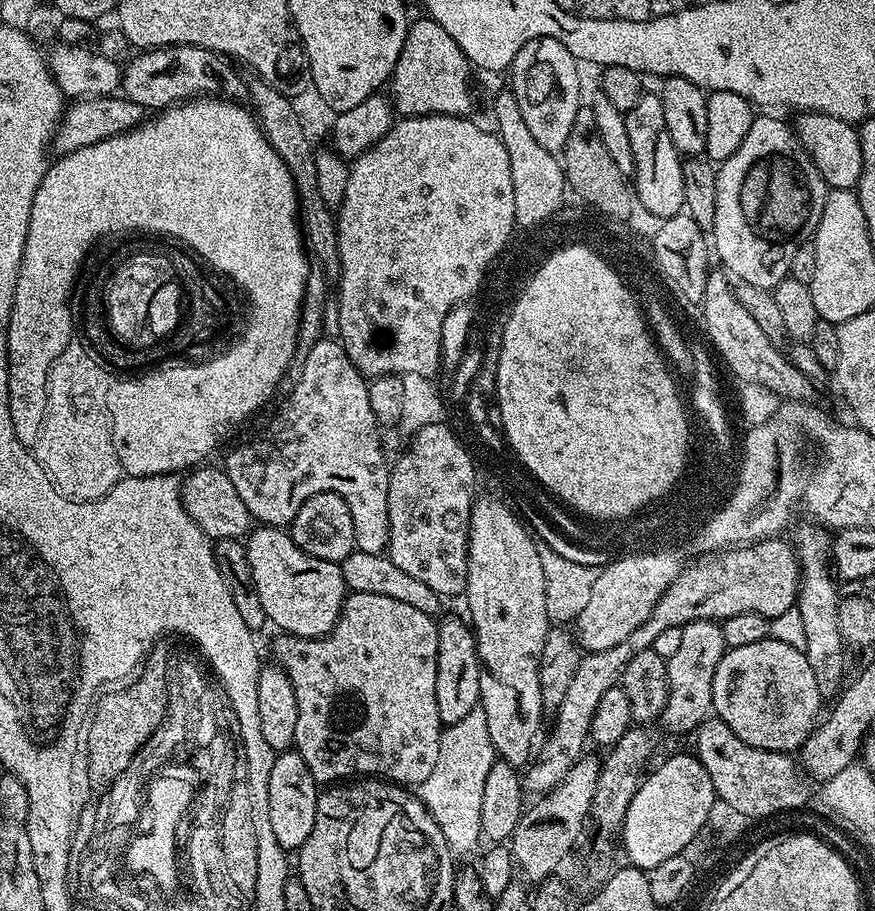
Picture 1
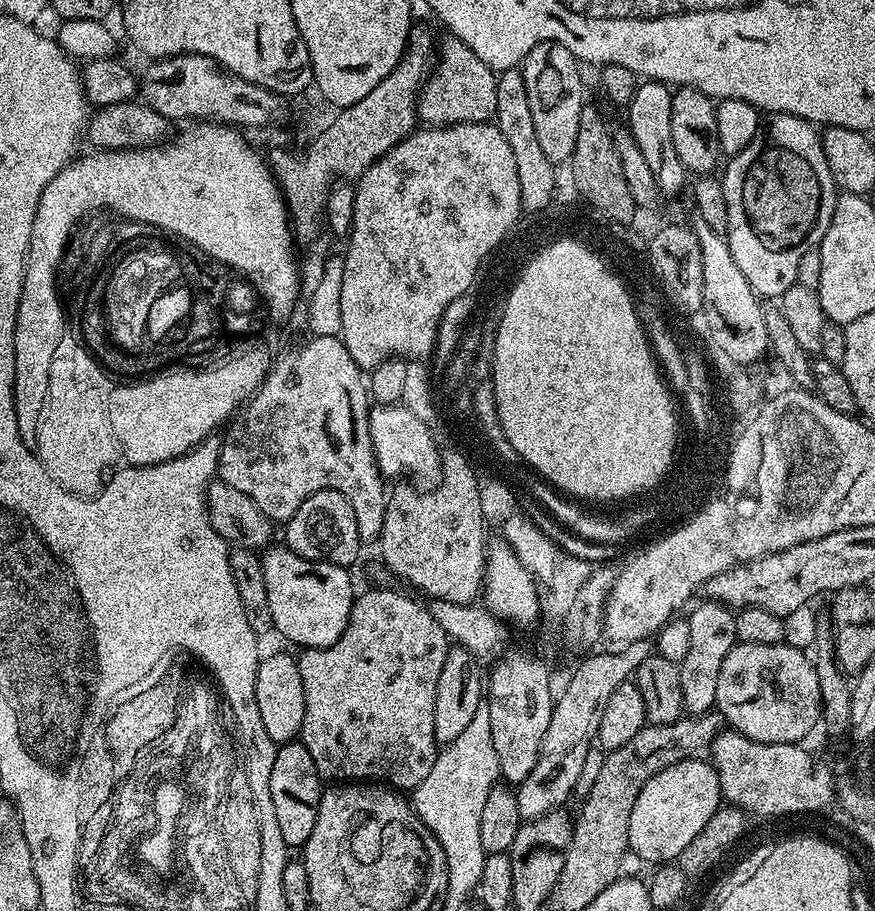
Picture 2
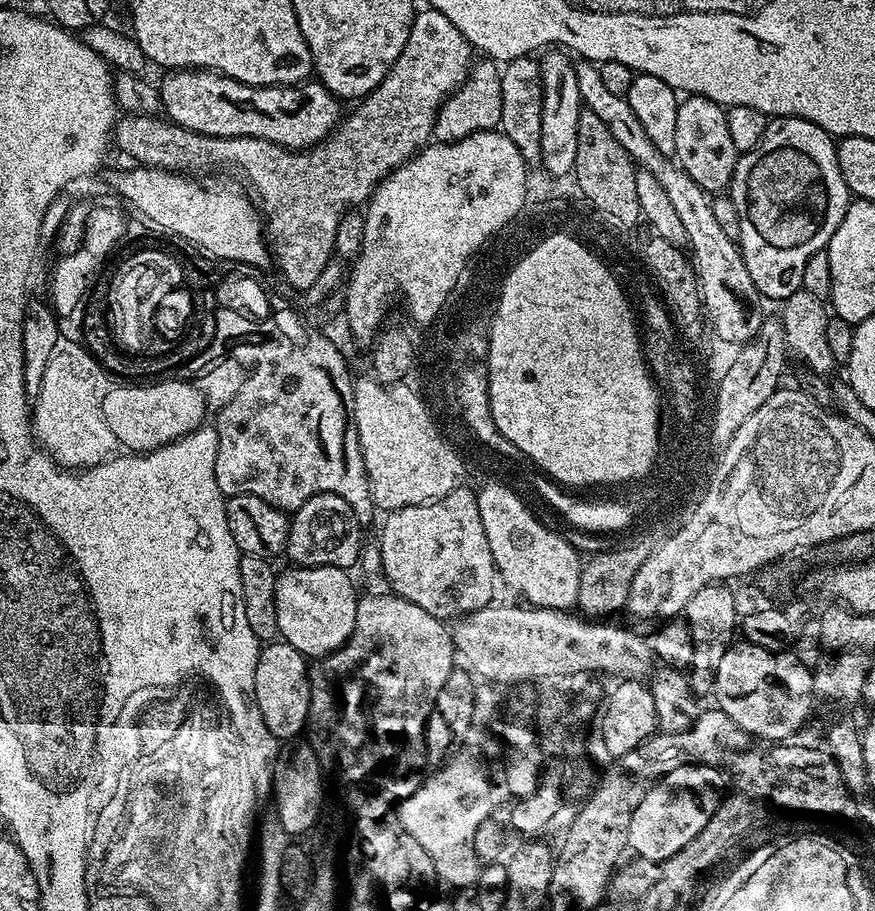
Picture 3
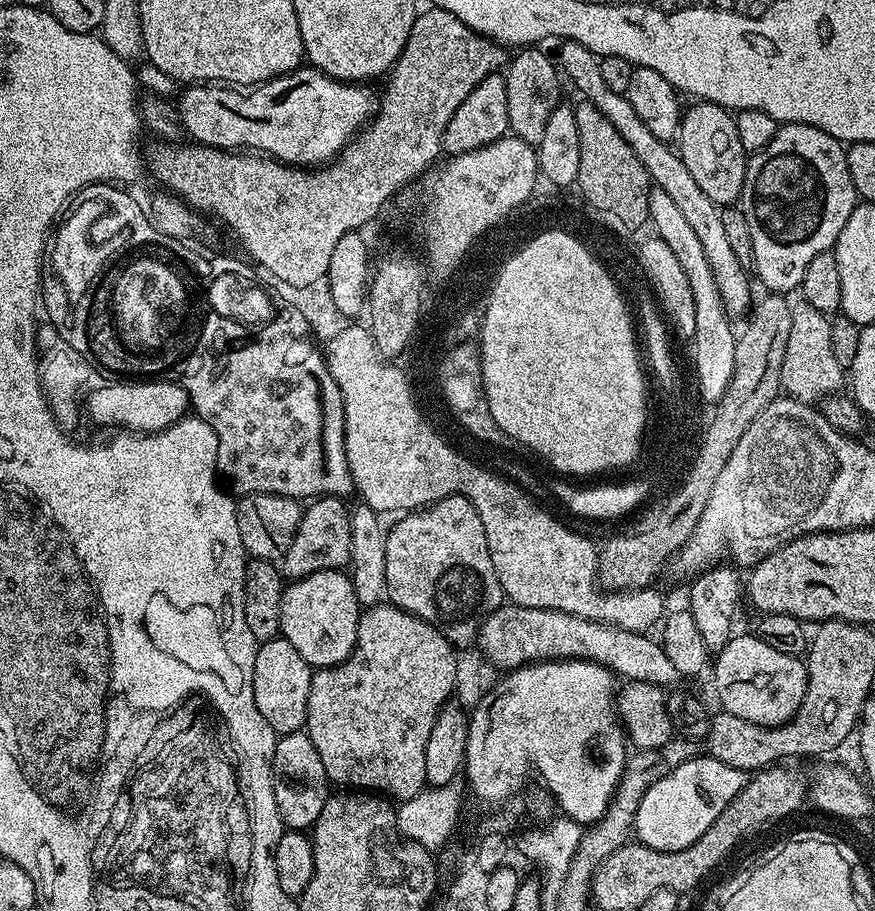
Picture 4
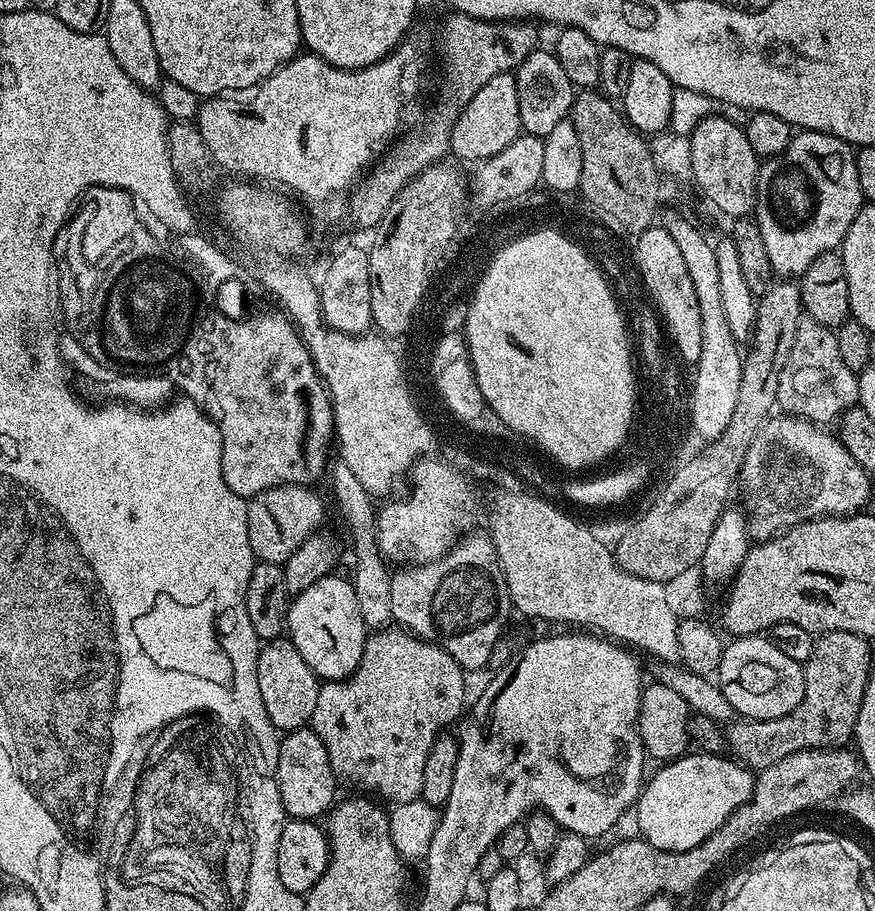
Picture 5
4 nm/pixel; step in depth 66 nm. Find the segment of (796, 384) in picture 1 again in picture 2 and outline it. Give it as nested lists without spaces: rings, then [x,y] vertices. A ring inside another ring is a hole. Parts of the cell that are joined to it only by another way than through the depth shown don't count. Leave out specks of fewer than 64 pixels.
[[[697,219],[694,231],[702,250],[702,286],[704,302],[710,306],[710,315],[714,338],[712,342],[722,346],[723,355],[736,364],[752,364],[760,360],[769,351],[768,335],[764,325],[764,308],[761,302],[752,300],[753,292],[748,292],[750,282],[744,283],[742,270],[730,254],[727,239],[721,233],[706,226],[706,222]]]

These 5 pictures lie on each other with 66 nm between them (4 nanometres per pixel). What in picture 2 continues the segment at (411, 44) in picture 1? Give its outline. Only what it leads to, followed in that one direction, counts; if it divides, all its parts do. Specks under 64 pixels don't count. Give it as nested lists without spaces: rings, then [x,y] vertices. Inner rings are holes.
[[[451,34],[438,40],[438,59],[434,71],[416,98],[416,114],[421,125],[448,128],[451,124],[482,124],[491,121],[498,106],[497,73],[493,72],[470,46]]]

